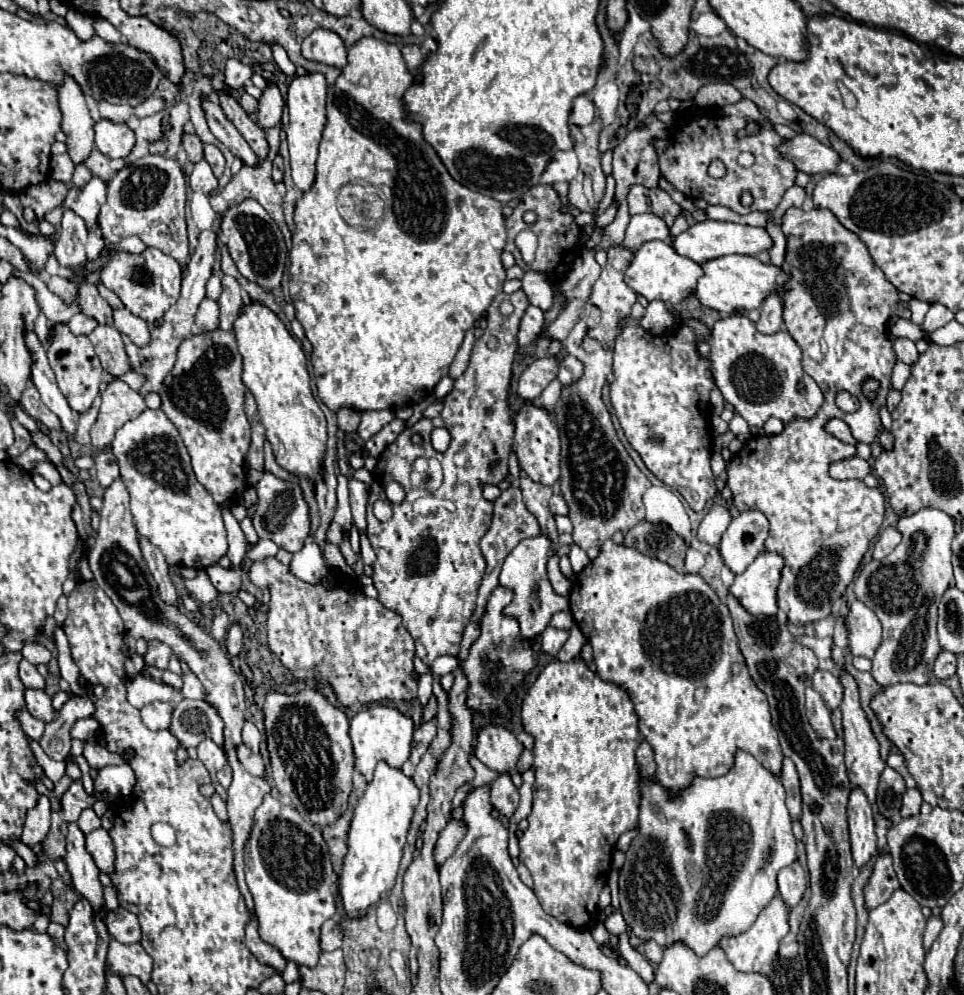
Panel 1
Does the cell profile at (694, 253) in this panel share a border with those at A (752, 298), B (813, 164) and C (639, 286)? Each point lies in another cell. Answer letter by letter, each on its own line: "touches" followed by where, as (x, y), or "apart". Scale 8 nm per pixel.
A: touches (728, 254)
B: apart
C: touches (682, 254)

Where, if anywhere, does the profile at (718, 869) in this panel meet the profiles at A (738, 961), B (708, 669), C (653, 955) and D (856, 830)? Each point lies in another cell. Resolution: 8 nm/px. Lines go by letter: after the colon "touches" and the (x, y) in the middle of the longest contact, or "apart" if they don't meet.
A: touches (751, 925)
B: touches (702, 776)
C: touches (655, 942)
D: apart

